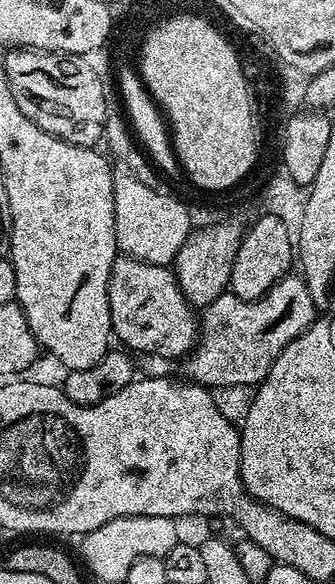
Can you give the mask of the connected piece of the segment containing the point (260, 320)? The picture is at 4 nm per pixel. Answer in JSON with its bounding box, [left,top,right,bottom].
[183,273,318,389]

